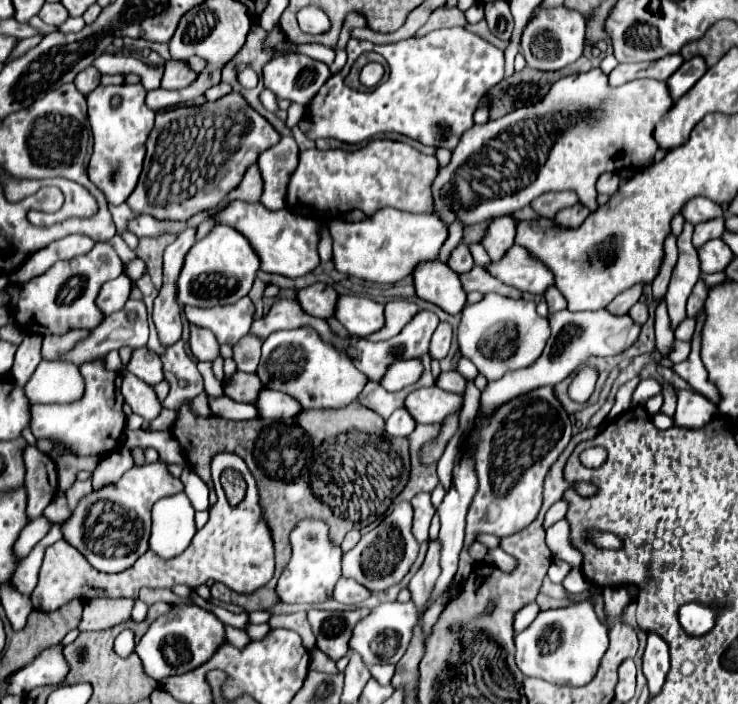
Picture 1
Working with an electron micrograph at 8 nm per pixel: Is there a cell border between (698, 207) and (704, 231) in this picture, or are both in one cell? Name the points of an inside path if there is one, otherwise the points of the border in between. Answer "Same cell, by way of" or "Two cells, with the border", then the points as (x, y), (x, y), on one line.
Two cells, with the border (694, 225), (699, 224), (699, 222), (711, 221), (713, 218), (724, 217)

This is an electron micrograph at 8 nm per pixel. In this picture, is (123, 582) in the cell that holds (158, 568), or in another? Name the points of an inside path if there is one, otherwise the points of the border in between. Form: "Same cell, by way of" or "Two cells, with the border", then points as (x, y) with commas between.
Same cell, by way of (140, 573)

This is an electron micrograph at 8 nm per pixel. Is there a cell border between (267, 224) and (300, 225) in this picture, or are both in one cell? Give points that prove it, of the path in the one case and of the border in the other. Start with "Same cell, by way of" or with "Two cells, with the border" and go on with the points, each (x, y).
Same cell, by way of (284, 223)

